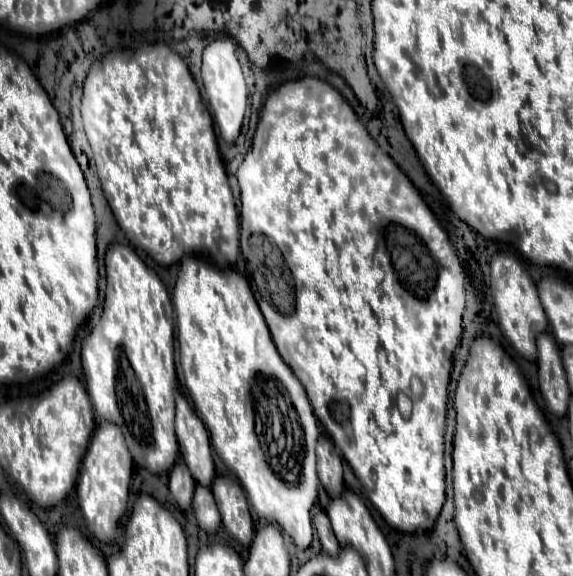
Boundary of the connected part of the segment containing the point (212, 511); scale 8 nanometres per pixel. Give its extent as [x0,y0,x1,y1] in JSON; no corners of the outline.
[192,487,220,533]

